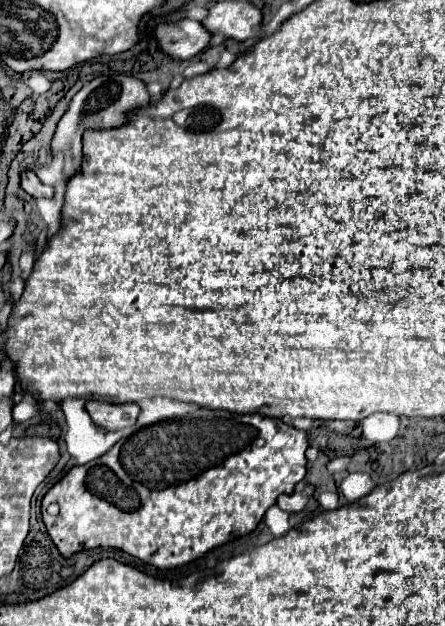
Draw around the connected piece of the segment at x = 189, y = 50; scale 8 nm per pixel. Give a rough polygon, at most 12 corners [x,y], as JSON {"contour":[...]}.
{"contour":[[200,21],[158,23],[154,39],[162,53],[188,61],[210,43]]}

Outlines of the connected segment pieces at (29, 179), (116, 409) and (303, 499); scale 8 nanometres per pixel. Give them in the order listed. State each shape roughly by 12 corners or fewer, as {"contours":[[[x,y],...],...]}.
{"contours":[[[34,171],[20,173],[20,185],[32,197],[48,197],[52,187],[38,181]],[[86,401],[96,425],[108,431],[132,427],[140,407]],[[314,487],[280,495],[278,507],[298,513],[306,507]]]}

